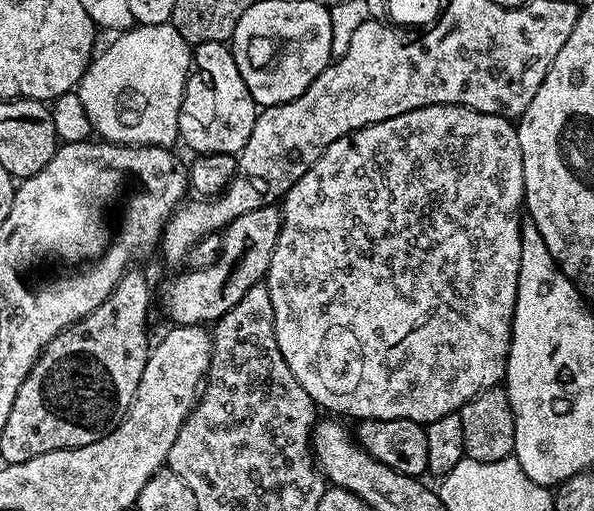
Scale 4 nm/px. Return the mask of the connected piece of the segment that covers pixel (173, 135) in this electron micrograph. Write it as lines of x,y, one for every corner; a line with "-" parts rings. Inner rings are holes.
172,23
148,26
139,24
117,34
102,53
91,60
77,85
84,111
91,128
103,140
127,146
175,146
179,140
179,113
188,74
191,71
192,49

